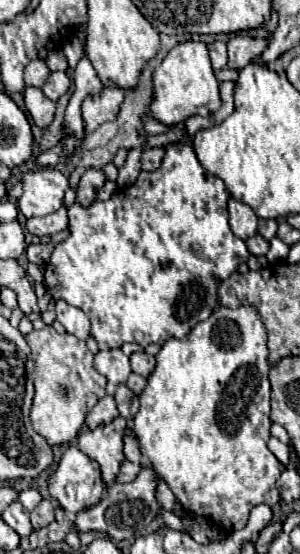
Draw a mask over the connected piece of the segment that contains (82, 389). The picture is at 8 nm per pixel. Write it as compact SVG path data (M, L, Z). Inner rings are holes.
M52 326L32 330L24 336L34 360L34 402L30 420L34 430L46 438L50 446L72 442L86 414L106 394L106 378L94 370L94 354L86 348L86 342L76 340L72 334L58 334Z

